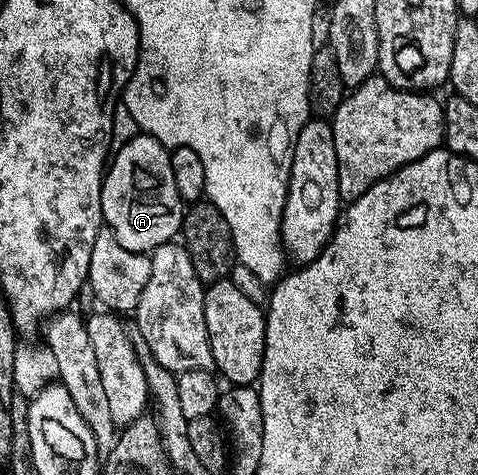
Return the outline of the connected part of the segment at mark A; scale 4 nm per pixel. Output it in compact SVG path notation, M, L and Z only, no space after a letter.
M134 133L134 136L116 151L113 152L102 177L102 218L105 226L109 227L116 237L116 241L124 245L124 249L152 252L160 245L171 242L182 229L184 204L180 193L176 193L170 151L160 141L145 133Z

